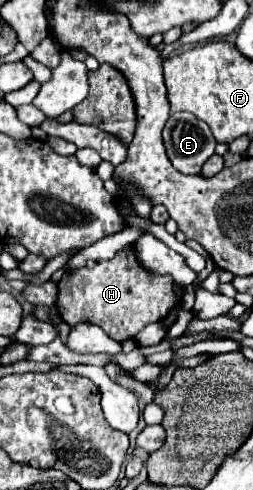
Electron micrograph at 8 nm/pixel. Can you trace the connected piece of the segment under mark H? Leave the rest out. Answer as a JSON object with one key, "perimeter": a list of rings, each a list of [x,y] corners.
{"perimeter":[[[132,245],[118,251],[112,259],[96,261],[92,269],[72,269],[58,281],[56,311],[70,327],[78,323],[100,325],[116,341],[132,339],[142,327],[162,321],[182,303],[184,287],[178,287],[170,275],[156,275],[144,269]]]}

